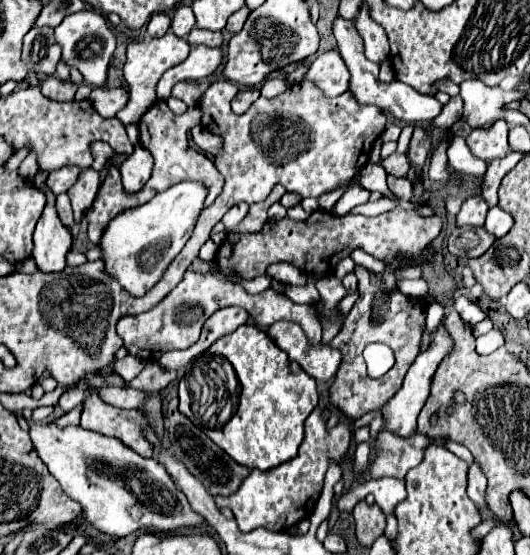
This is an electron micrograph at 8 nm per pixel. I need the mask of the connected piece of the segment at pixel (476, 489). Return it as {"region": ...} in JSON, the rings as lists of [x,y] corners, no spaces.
{"region":[[[473,460],[469,464],[469,486],[467,486],[467,494],[469,498],[479,506],[481,514],[489,514],[489,506],[485,502],[485,488],[487,488],[487,480],[481,472],[481,466],[477,464],[477,460]]]}

